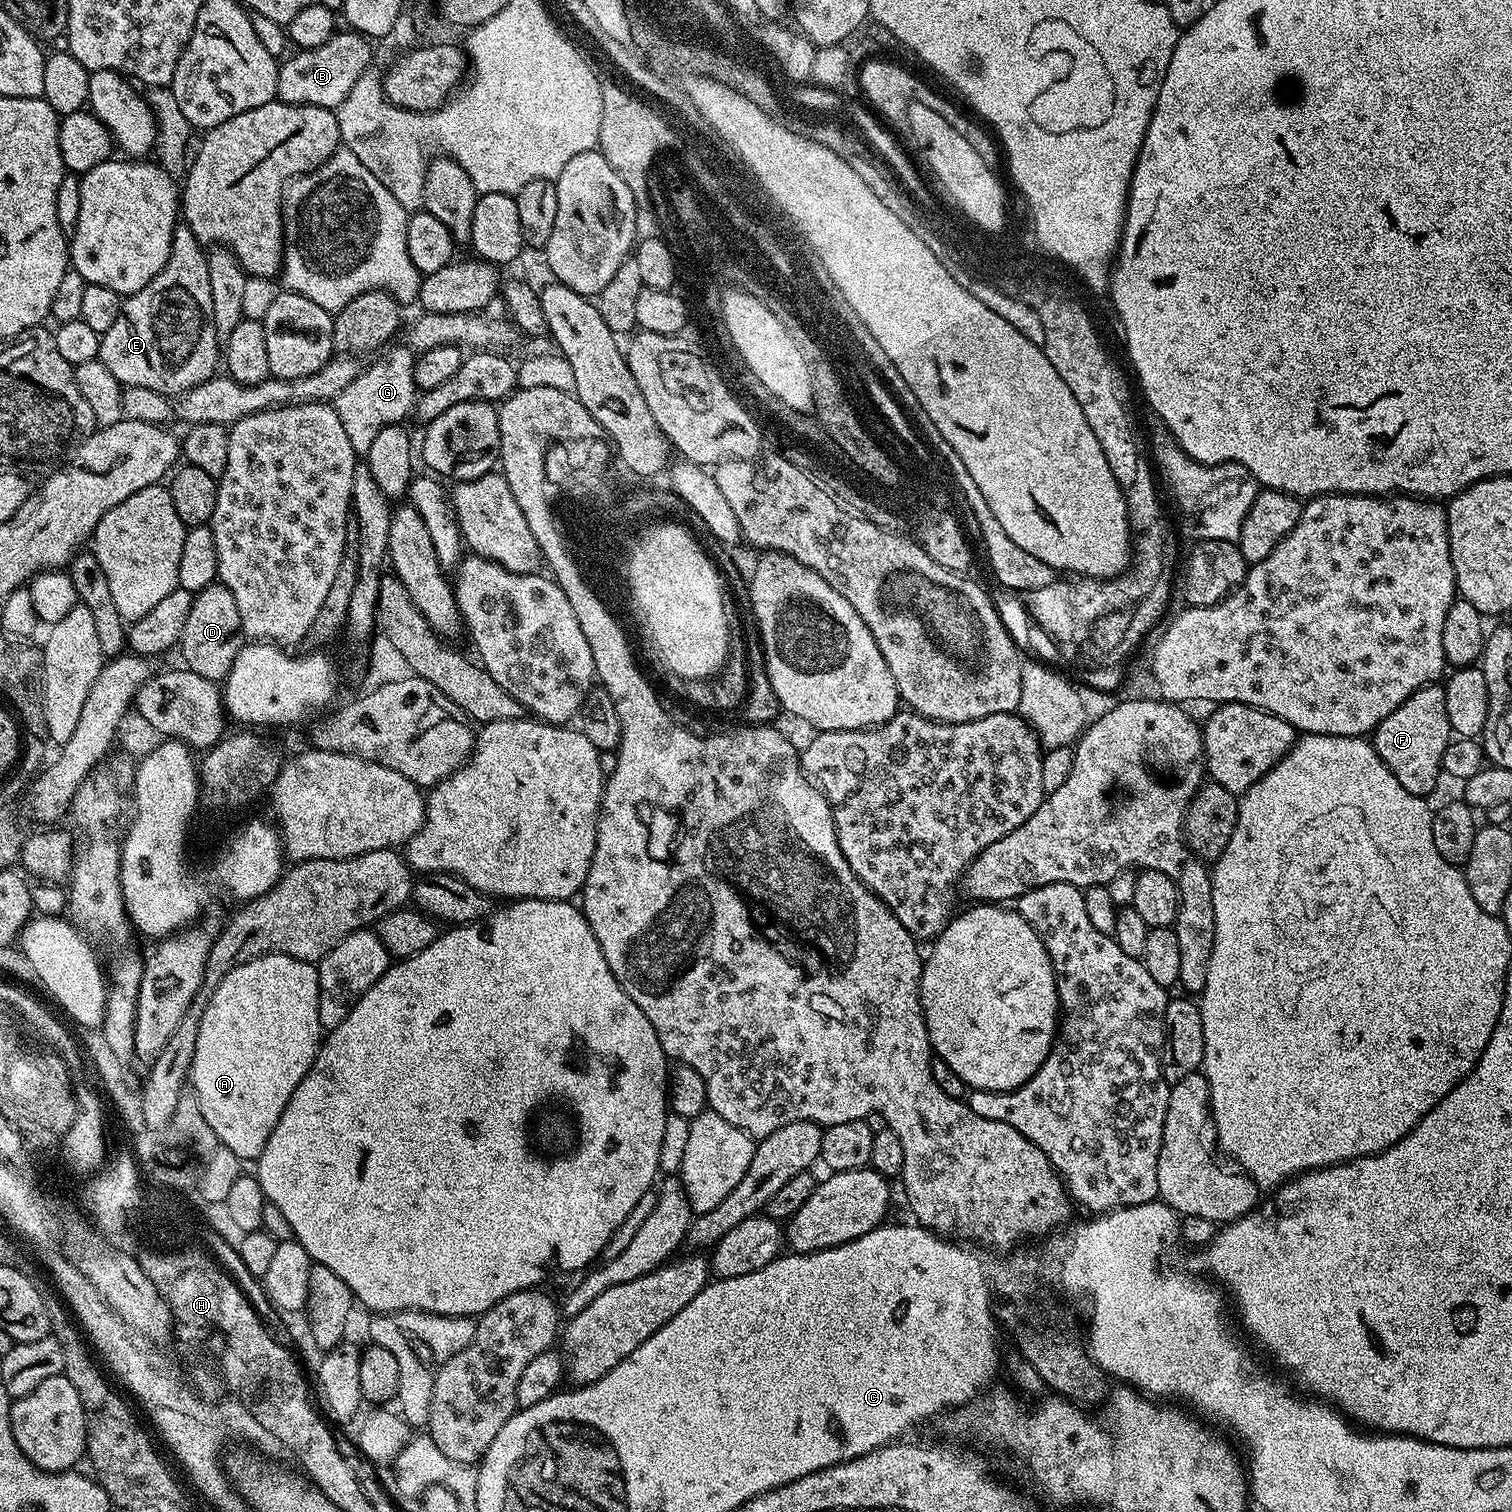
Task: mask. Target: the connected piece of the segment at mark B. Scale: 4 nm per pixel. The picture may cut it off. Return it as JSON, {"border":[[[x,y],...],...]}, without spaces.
{"border":[[[337,30],[322,46],[293,51],[280,64],[277,97],[283,104],[309,104],[335,110],[346,94],[354,90],[354,82],[365,79],[364,71],[372,60],[372,48],[368,44],[371,43],[358,32]]]}

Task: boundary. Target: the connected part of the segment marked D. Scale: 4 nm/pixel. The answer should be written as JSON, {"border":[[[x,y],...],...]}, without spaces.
{"border":[[[219,582],[195,593],[178,645],[178,652],[184,655],[183,667],[189,668],[194,674],[202,674],[202,678],[222,682],[227,678],[230,666],[234,666],[234,658],[238,658],[241,647],[242,618],[238,618],[234,594],[230,594],[230,590],[226,590],[226,586]]]}

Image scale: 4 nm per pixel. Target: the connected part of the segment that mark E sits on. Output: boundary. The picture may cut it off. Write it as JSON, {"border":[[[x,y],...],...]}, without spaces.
{"border":[[[180,222],[174,230],[172,249],[166,266],[162,266],[160,273],[150,282],[146,282],[142,290],[132,296],[123,297],[114,326],[110,326],[110,330],[101,335],[98,359],[121,382],[146,386],[150,390],[158,390],[164,396],[176,398],[182,392],[189,392],[203,380],[211,380],[217,375],[221,356],[222,348],[214,330],[214,302],[210,302],[208,252],[205,245],[196,241],[188,225]]]}

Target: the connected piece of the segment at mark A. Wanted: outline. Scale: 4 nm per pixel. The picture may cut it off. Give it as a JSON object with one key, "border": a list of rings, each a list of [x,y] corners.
{"border":[[[277,952],[248,960],[222,978],[222,986],[218,986],[202,1016],[190,1071],[190,1088],[198,1098],[202,1118],[206,1118],[210,1130],[214,1130],[217,1141],[241,1161],[252,1162],[260,1157],[298,1082],[306,1078],[320,1052],[322,1025],[318,1018],[320,987],[316,970],[316,964]]]}

